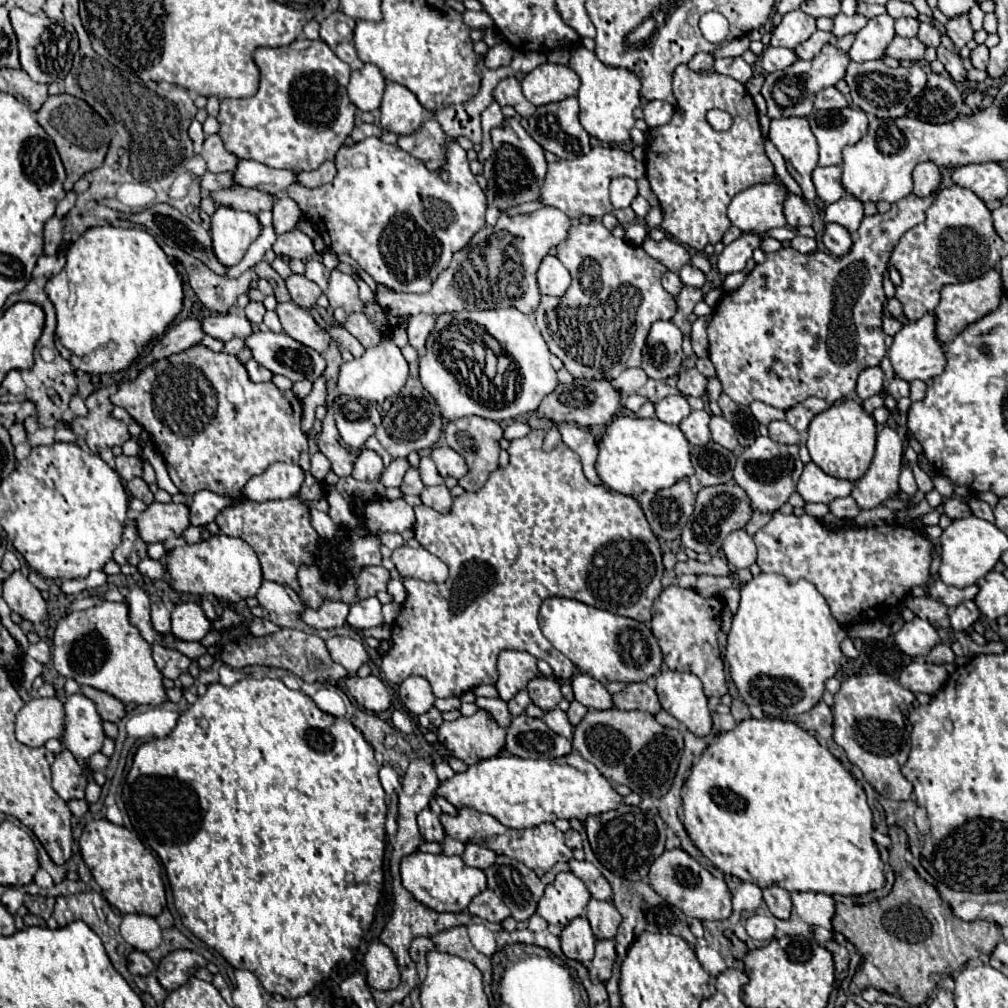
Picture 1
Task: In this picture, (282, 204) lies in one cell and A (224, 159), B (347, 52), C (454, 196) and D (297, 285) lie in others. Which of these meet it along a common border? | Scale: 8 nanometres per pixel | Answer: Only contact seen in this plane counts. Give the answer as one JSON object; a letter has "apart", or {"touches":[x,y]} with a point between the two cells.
{"A":"apart","B":"apart","C":{"touches":[295,202]},"D":"apart"}

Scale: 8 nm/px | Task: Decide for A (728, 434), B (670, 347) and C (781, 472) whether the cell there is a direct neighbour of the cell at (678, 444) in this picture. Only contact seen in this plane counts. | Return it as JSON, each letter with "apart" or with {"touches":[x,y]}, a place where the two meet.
{"A":"apart","B":"apart","C":"apart"}

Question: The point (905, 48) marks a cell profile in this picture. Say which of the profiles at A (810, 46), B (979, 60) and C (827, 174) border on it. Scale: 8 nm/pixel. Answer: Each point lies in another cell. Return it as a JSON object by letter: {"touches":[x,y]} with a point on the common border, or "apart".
{"A":"apart","B":"apart","C":"apart"}

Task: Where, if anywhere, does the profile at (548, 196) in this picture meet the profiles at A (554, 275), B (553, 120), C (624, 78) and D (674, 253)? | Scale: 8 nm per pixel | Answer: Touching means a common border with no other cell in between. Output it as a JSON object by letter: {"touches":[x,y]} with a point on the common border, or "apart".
{"A":"apart","B":{"touches":[578,156]},"C":{"touches":[606,143]},"D":"apart"}

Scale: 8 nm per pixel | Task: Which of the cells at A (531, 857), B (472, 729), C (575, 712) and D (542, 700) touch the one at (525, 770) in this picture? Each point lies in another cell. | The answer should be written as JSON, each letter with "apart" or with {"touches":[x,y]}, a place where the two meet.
{"A":{"touches":[501,822]},"B":{"touches":[486,758]},"C":"apart","D":"apart"}

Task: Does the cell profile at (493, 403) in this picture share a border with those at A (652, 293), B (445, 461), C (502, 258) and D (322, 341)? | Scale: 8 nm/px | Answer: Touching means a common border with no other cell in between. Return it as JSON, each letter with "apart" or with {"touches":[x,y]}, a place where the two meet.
{"A":{"touches":[545,342]},"B":"apart","C":{"touches":[483,310]},"D":"apart"}

